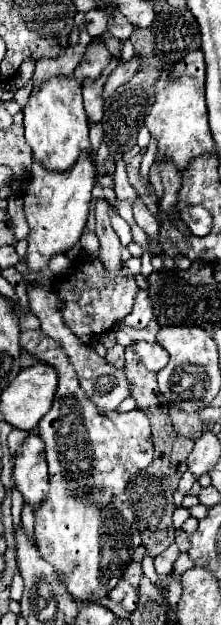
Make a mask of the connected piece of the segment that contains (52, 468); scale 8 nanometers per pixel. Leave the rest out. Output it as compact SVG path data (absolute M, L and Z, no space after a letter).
M27 311L19 317L21 321L21 349L31 353L41 363L51 365L59 375L57 397L49 413L39 421L37 431L47 447L47 463L49 463L49 497L35 509L35 539L39 543L39 551L43 559L49 561L65 581L65 587L77 601L87 601L89 595L107 595L119 579L123 577L133 553L141 547L141 535L135 523L135 515L129 509L129 499L125 495L125 487L129 479L145 469L153 459L153 441L151 441L151 425L141 409L121 413L101 411L97 409L77 381L77 373L73 365L69 365L69 357L61 353L61 345L41 333L41 323L33 317L33 311Z

